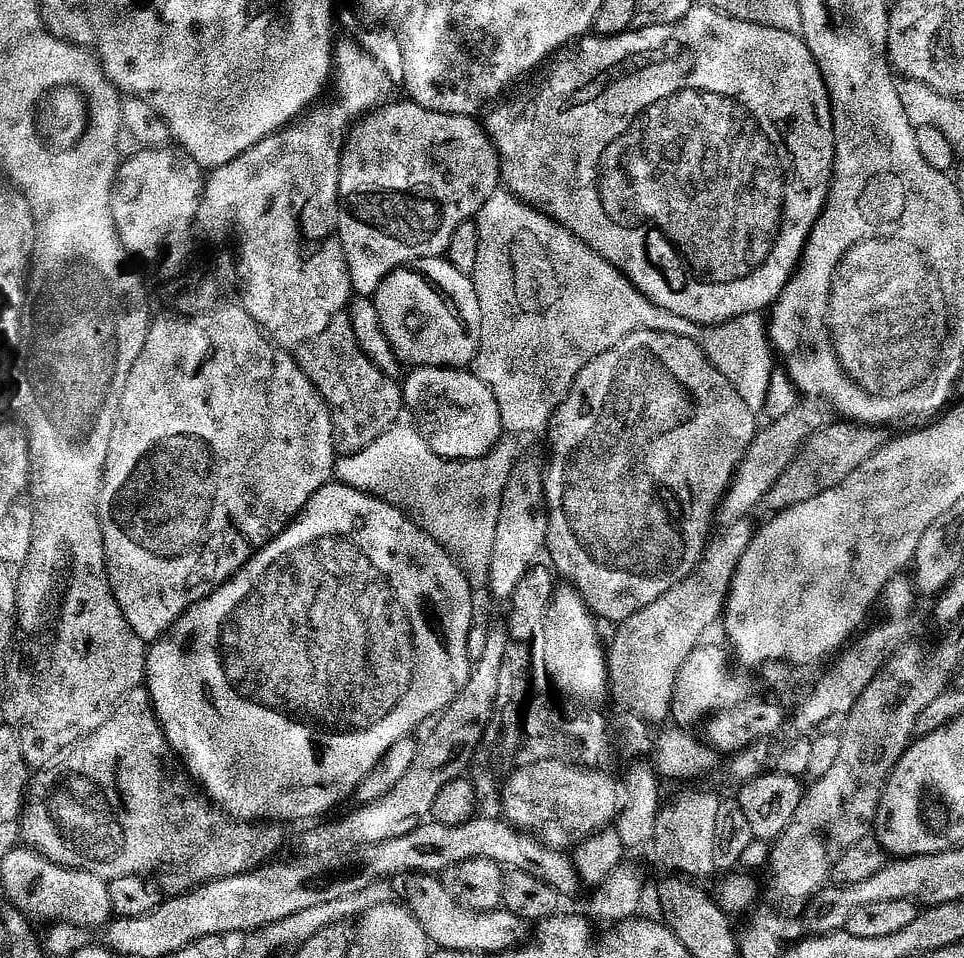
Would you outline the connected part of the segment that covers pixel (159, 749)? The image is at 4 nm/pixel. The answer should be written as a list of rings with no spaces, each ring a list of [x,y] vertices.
[[[147,687],[130,690],[98,730],[64,749],[63,760],[64,764],[53,762],[31,777],[20,818],[20,834],[27,847],[64,868],[100,870],[103,864],[109,864],[113,873],[143,877],[159,868],[173,868],[196,880],[192,882],[207,882],[263,866],[284,844],[284,832],[280,829],[283,827],[279,823],[237,820],[210,803],[168,745]]]

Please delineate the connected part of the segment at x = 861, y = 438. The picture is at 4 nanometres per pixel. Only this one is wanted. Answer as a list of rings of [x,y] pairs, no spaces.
[[[840,423],[842,424],[832,424],[821,432],[813,431],[792,465],[782,474],[782,478],[778,478],[778,482],[774,482],[770,493],[773,513],[784,512],[802,502],[810,502],[810,498],[818,498],[826,490],[834,490],[834,486],[846,482],[846,478],[850,478],[850,474],[854,474],[854,470],[858,470],[862,462],[870,459],[890,439],[889,433],[884,433],[885,429],[880,426]]]

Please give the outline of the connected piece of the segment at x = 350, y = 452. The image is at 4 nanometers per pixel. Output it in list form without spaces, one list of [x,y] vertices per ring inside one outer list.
[[[342,311],[318,334],[302,347],[295,349],[296,363],[319,390],[320,397],[332,411],[332,433],[336,439],[336,451],[340,456],[353,456],[370,442],[382,438],[386,430],[397,427],[400,412],[405,411],[404,393],[397,381],[386,378],[370,358],[358,346],[354,326],[347,311]]]

